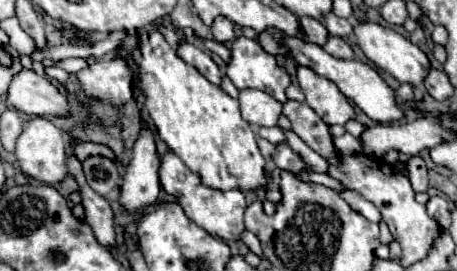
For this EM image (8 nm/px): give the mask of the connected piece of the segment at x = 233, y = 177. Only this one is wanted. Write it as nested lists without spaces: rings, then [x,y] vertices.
[[[153,31],[145,43],[139,43],[133,51],[133,59],[139,65],[139,89],[147,97],[145,109],[159,137],[195,175],[199,175],[203,185],[221,191],[257,191],[267,185],[265,159],[257,147],[257,135],[241,117],[239,103],[233,97],[205,81],[193,65],[187,65],[159,31]]]

